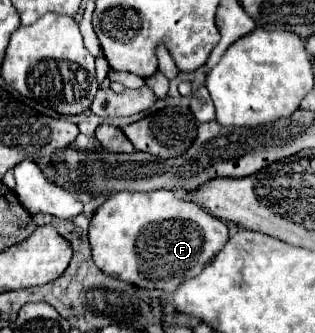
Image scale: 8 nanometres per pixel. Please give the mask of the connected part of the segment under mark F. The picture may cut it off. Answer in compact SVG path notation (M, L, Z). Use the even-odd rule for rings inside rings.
M168 189L146 193L116 191L92 215L88 237L92 259L106 275L142 289L172 293L214 259L228 241L228 227L198 205L178 199Z

